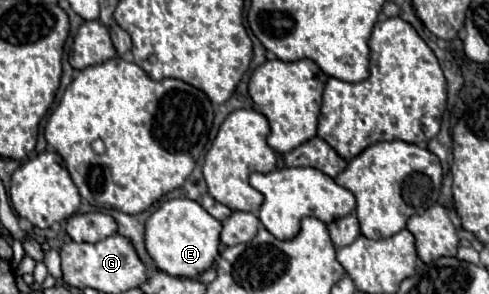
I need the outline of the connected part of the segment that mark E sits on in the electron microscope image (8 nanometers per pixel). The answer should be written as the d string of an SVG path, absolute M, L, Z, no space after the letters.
M175 198L175 200L167 200L147 220L145 242L159 270L171 276L199 278L207 268L213 266L219 254L221 228L223 228L221 222L213 218L199 202L189 200L189 198Z

